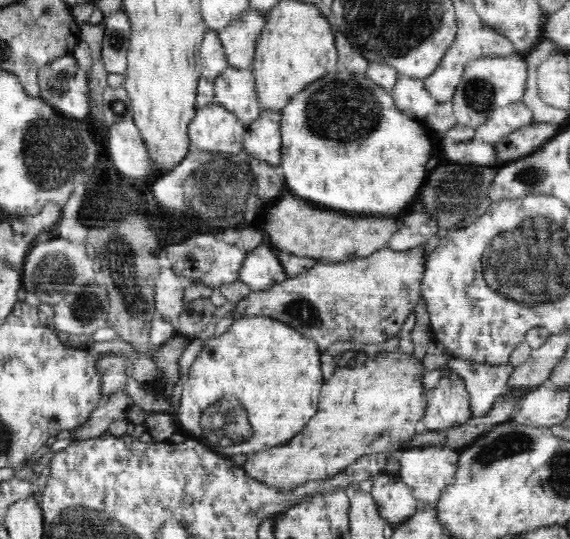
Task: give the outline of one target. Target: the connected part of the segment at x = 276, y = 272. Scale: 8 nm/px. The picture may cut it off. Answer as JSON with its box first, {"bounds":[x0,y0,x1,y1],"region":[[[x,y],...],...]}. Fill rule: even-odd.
{"bounds":[237,243,286,291],"region":[[[268,243],[246,251],[239,268],[237,278],[249,285],[253,291],[264,291],[286,279],[285,271],[273,255]]]}

